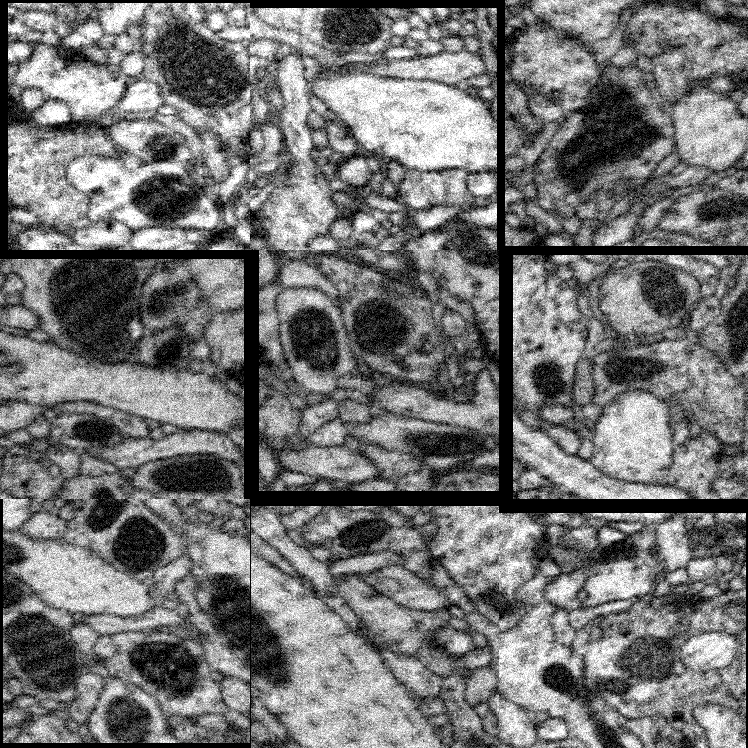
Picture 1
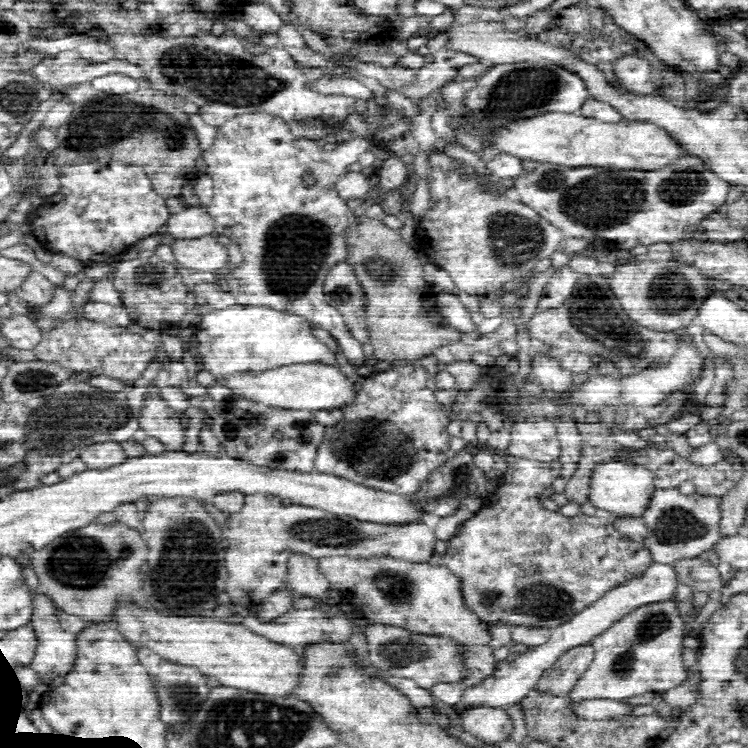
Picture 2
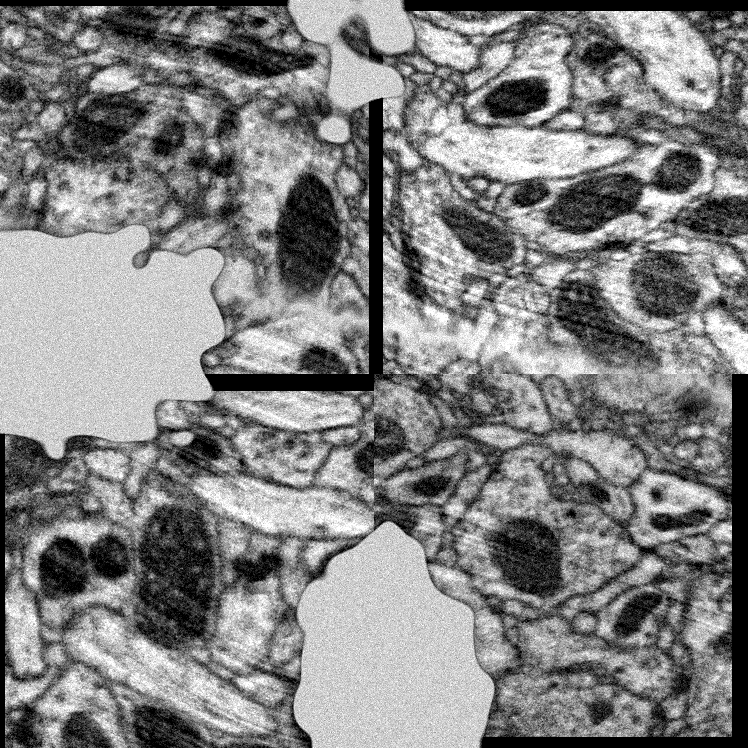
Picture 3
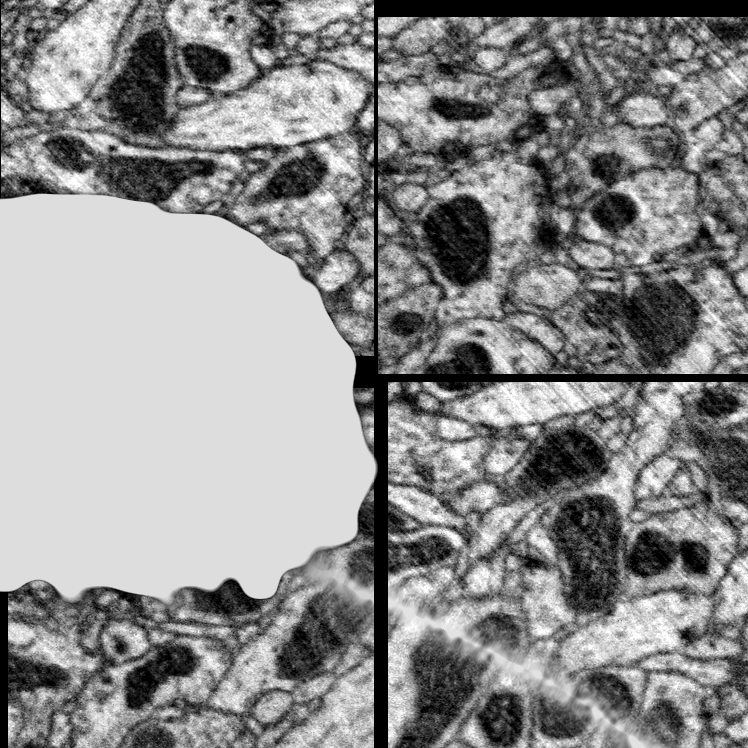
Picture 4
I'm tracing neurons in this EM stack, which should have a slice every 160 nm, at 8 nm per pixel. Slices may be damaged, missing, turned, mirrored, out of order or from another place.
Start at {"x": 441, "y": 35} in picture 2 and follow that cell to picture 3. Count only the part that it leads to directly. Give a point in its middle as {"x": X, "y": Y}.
{"x": 388, "y": 112}

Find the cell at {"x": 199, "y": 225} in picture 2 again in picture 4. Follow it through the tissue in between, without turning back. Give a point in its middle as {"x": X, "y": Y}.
{"x": 592, "y": 256}

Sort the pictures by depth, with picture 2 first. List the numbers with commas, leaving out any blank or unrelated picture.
2, 3, 4, 1

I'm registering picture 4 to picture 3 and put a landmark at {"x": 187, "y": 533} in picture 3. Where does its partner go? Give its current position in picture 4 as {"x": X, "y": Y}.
{"x": 581, "y": 525}

